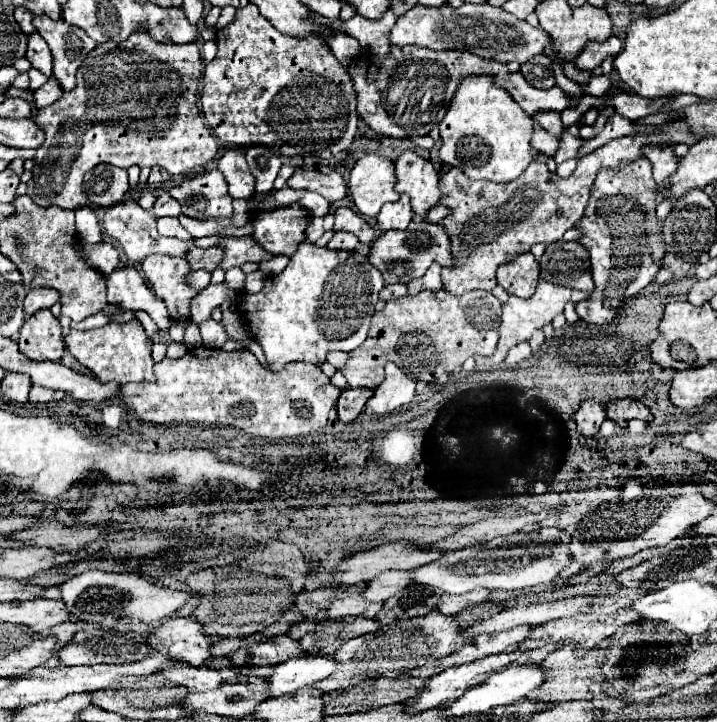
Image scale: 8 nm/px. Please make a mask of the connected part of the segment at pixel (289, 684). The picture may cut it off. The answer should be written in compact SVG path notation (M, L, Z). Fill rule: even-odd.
M300 655L294 659L288 659L274 667L272 675L266 679L268 689L266 697L276 699L282 695L296 693L302 687L314 685L316 681L322 681L330 677L336 669L336 661L332 657L314 657L314 655Z

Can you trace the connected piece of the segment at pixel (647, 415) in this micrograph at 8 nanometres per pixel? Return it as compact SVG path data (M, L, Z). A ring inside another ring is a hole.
M622 399L622 401L610 403L606 409L606 415L608 419L616 421L620 427L628 427L628 421L632 419L640 419L644 423L652 421L652 413L648 411L648 407L644 407L644 403L636 399Z

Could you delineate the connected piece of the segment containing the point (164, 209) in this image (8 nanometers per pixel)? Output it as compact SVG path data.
M164 191L158 199L156 199L156 203L154 203L154 207L152 207L152 213L156 215L156 217L178 217L180 215L180 205L170 197L170 193L168 191Z

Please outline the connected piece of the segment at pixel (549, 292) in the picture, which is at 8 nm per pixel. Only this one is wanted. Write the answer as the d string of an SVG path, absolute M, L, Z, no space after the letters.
M540 281L538 283L538 289L536 293L530 297L530 299L520 299L516 295L510 295L510 299L502 305L502 323L500 323L500 341L498 341L498 349L494 353L492 359L488 359L490 365L500 365L508 353L510 347L522 343L522 341L530 341L532 333L536 329L542 329L544 325L552 323L552 319L556 315L560 315L564 311L564 305L566 303L578 303L582 299L588 299L590 293L584 293L584 291L576 291L576 289L570 289L570 287L562 287L562 285L552 285L548 281Z

